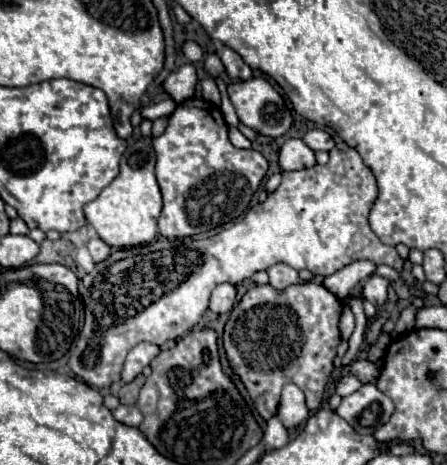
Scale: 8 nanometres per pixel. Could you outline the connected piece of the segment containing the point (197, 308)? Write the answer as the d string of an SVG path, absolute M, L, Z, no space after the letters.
M338 138L336 146L330 150L330 162L306 170L282 172L280 188L266 198L264 204L256 204L240 222L220 234L194 240L194 238L158 238L154 244L134 246L112 252L106 260L98 262L96 268L82 278L84 290L84 326L78 336L76 346L70 350L68 366L70 370L92 388L104 388L120 382L120 372L126 354L140 342L164 344L166 340L176 340L184 336L206 312L212 290L222 284L238 284L248 280L254 272L266 270L272 264L284 262L296 270L310 270L314 276L330 276L356 260L372 260L376 264L388 264L402 272L404 260L398 256L396 248L390 248L378 240L368 224L368 214L378 198L376 178L370 168L362 162L360 154Z

